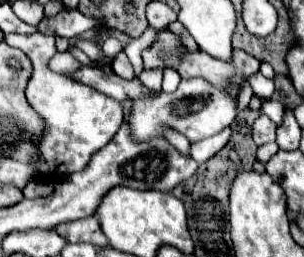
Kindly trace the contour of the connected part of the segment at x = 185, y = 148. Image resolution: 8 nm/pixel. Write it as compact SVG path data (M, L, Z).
M164 128L164 136L181 154L190 154L190 142L185 136L171 128Z

